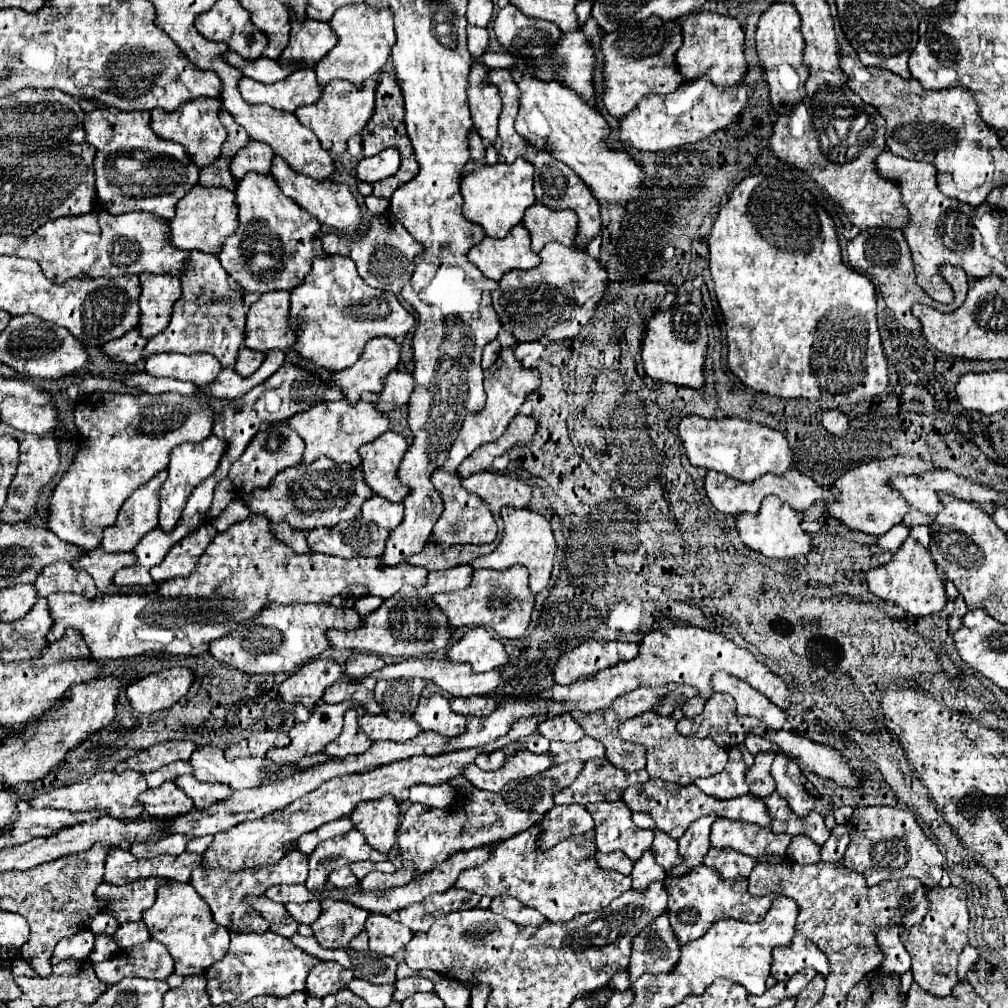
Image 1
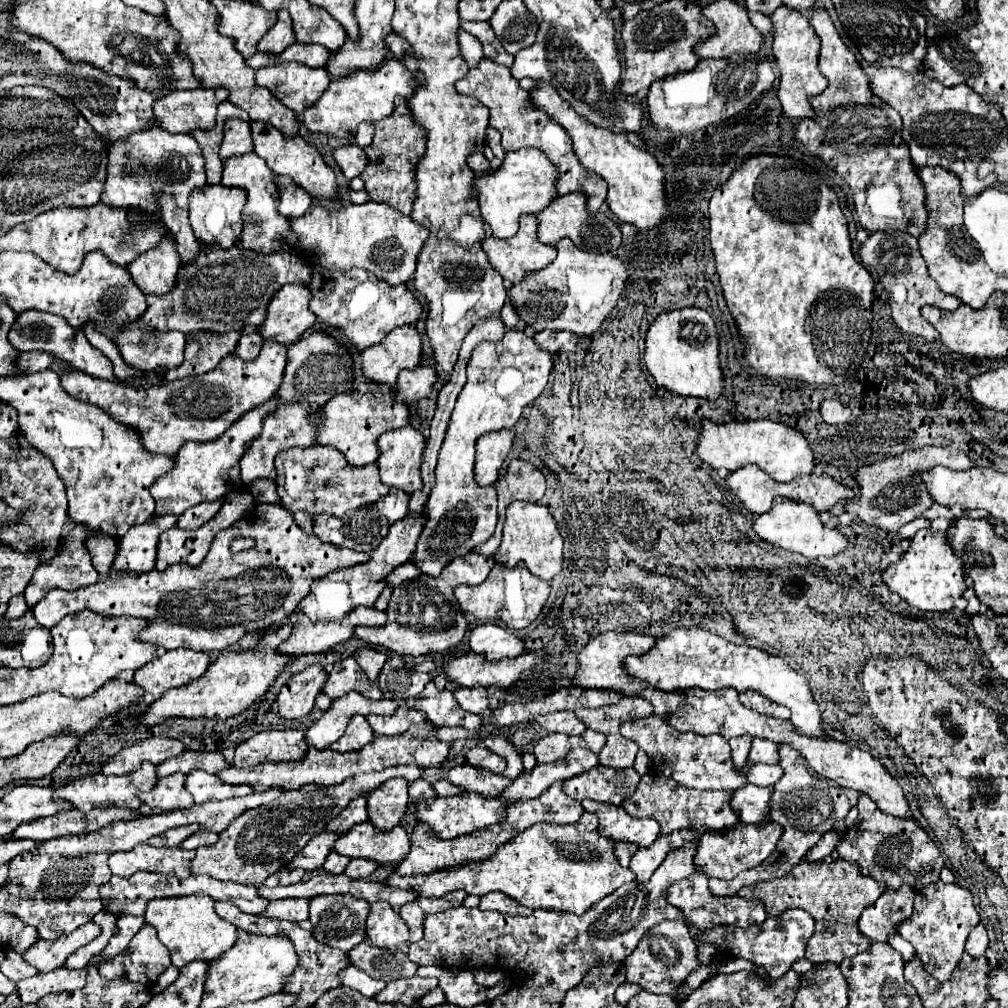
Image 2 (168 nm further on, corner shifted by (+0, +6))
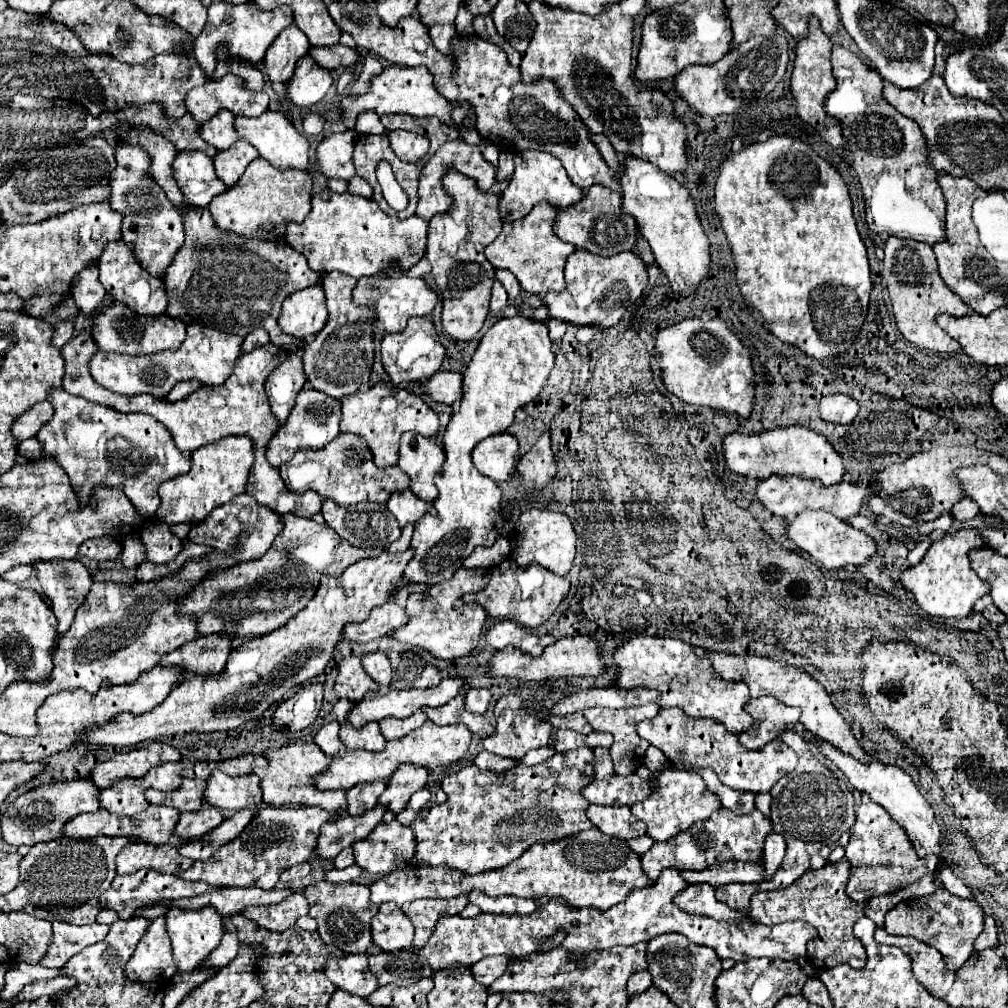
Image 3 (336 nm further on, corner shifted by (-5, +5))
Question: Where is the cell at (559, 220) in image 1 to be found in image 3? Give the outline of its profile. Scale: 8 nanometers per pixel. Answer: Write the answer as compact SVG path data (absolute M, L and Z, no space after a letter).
M592 186L590 190L586 190L586 196L580 202L560 210L560 216L556 220L556 236L560 236L564 242L574 244L576 248L584 248L600 256L612 256L624 250L632 250L638 238L638 226L632 216L620 210L620 206L620 192L612 192L606 186Z

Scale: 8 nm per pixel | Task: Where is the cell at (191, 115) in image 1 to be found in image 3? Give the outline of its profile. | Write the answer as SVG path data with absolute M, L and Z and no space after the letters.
M226 74L220 80L206 82L192 88L186 96L186 108L192 112L198 124L208 122L220 108L240 116L260 116L268 110L268 94L244 88L244 80L234 74Z

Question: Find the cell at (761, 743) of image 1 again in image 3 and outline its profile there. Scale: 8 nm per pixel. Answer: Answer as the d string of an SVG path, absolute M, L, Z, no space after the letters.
M664 708L652 720L640 722L638 734L652 746L660 748L674 766L692 766L696 770L702 766L710 766L714 768L714 772L718 772L720 780L726 786L744 792L770 792L770 788L782 776L794 772L798 764L796 752L782 740L774 740L760 750L746 750L740 744L738 736L728 732L724 724L716 720L686 716L680 708Z

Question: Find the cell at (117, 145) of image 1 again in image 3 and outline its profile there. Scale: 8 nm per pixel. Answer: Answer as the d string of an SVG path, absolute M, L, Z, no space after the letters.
M182 152L172 164L176 182L188 204L206 208L214 196L228 190L228 186L216 176L212 158L204 152Z

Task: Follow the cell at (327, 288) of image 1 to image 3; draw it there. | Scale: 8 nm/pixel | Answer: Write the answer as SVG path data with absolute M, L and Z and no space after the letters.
M400 276L400 278L360 278L358 286L354 288L354 302L368 306L374 304L378 312L378 320L382 322L386 332L400 332L406 326L406 320L410 316L426 316L434 310L436 306L436 292L422 280L422 278L410 278L410 276Z

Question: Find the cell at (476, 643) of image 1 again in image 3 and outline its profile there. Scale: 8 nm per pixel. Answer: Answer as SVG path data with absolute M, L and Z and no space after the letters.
M502 620L502 622L492 624L492 628L486 632L486 644L496 650L514 646L514 648L520 648L522 652L532 654L532 656L540 656L544 650L544 646L540 644L538 636L532 630L518 626L512 620Z

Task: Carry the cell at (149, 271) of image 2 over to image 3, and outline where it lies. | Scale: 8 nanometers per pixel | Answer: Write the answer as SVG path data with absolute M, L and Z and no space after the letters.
M120 142L116 146L116 168L110 174L110 206L112 210L124 216L122 220L122 240L134 244L134 252L142 266L156 266L146 268L152 276L164 276L168 264L172 262L174 254L178 252L180 244L184 242L184 224L182 214L176 206L166 198L164 190L156 184L156 180L148 174L152 158L140 144L126 144Z

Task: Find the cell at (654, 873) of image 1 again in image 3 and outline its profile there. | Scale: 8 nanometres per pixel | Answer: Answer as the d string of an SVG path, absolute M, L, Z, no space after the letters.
M728 808L716 810L710 818L692 824L692 828L676 834L672 840L654 842L654 846L642 856L642 868L648 878L656 880L664 868L676 870L704 870L714 864L724 864L728 860L742 862L762 862L764 858L764 840L772 834L772 822L760 810L750 814L734 814Z

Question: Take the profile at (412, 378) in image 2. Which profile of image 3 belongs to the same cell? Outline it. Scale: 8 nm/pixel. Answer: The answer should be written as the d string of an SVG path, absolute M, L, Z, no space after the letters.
M438 372L428 382L422 384L422 390L436 402L456 404L462 400L462 374L460 372Z

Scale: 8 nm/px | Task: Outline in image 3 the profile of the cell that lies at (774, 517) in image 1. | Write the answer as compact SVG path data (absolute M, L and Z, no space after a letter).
M808 510L796 516L792 522L788 522L788 538L802 550L806 550L816 562L826 566L828 570L838 570L848 564L860 566L864 564L872 554L876 554L876 542L866 536L864 532L852 528L844 520L820 512L820 510Z

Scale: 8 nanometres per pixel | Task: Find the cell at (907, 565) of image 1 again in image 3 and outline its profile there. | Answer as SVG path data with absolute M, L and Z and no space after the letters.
M956 530L954 534L946 534L944 540L938 540L930 546L920 564L904 570L900 580L904 588L908 588L914 594L916 604L930 616L956 620L966 618L970 616L976 600L990 594L990 586L984 580L980 580L970 566L968 552L976 548L986 548L980 530Z

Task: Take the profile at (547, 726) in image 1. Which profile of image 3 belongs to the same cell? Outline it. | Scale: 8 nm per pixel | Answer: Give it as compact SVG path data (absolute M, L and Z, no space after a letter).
M576 712L576 714L570 714L570 716L550 716L548 722L554 726L554 728L570 728L570 730L576 730L576 732L582 732L582 734L590 734L592 728L590 724L586 722L584 714L582 712Z

